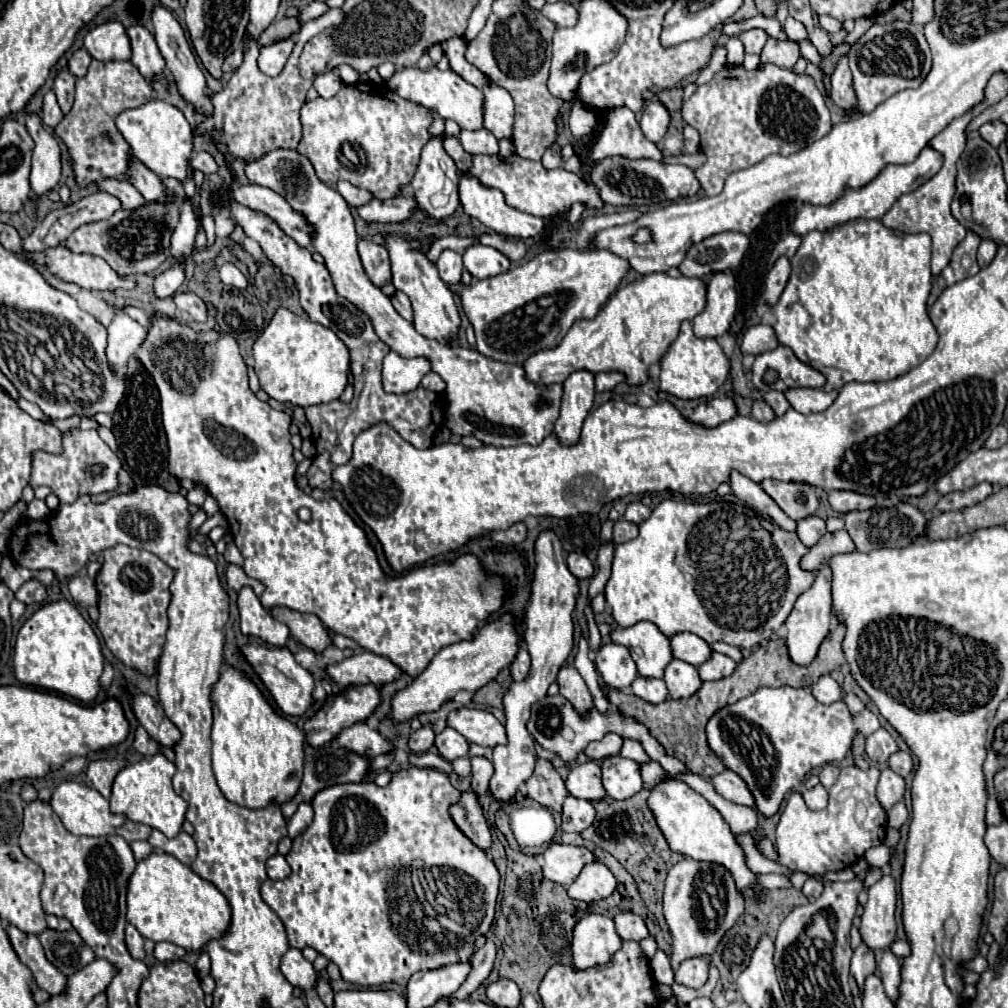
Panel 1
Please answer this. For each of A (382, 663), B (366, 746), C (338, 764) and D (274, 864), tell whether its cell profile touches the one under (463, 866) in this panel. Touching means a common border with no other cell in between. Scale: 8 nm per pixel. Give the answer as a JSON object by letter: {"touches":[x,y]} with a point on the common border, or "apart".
{"A":"apart","B":"apart","C":{"touches":[334,785]},"D":{"touches":[288,875]}}

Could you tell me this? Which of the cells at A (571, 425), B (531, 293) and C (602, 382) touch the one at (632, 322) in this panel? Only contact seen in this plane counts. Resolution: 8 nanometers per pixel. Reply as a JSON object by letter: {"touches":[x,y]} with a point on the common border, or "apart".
{"A":{"touches":[577,370]},"B":{"touches":[568,329]},"C":{"touches":[613,370]}}

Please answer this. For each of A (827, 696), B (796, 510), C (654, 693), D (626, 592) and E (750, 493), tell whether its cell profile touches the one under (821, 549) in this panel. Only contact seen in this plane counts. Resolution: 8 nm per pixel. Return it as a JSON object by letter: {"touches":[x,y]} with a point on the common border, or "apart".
{"A":"apart","B":"apart","C":"apart","D":{"touches":[800,565]},"E":"apart"}

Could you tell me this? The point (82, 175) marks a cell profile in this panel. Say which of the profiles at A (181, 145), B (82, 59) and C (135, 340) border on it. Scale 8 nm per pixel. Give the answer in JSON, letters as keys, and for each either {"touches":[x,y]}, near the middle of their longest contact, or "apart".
{"A":{"touches":[120,131]},"B":{"touches":[86,71]},"C":"apart"}

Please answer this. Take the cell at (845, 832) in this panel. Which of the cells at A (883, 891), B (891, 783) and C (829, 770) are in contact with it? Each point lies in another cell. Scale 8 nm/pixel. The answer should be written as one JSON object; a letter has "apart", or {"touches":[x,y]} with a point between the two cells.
{"A":"apart","B":{"touches":[876,793]},"C":{"touches":[837,779]}}

